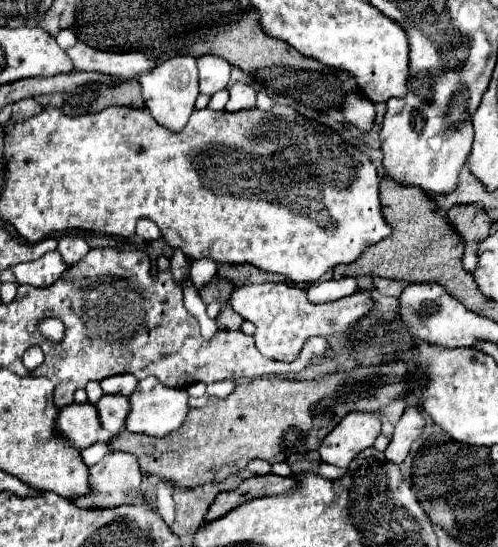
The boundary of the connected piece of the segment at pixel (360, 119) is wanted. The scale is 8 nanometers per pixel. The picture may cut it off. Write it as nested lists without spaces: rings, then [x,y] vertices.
[[[349,93],[341,101],[341,113],[345,121],[353,127],[357,127],[363,135],[367,135],[373,129],[375,123],[375,105],[355,93]]]

